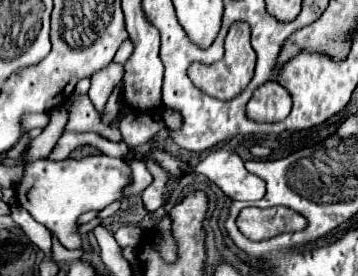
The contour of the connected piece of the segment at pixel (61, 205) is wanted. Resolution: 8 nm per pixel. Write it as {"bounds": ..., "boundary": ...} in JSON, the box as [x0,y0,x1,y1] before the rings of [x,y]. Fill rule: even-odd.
{"bounds":[17,155,129,249],"boundary":[[[87,155],[81,159],[47,161],[39,159],[25,165],[23,179],[17,187],[17,201],[31,213],[37,223],[43,223],[53,231],[67,249],[83,249],[83,239],[79,235],[79,215],[85,211],[101,211],[109,203],[121,197],[123,187],[129,183],[129,167],[125,159],[115,159],[107,155]],[[99,157],[99,159],[91,159]],[[79,239],[79,245],[77,245]]]}

